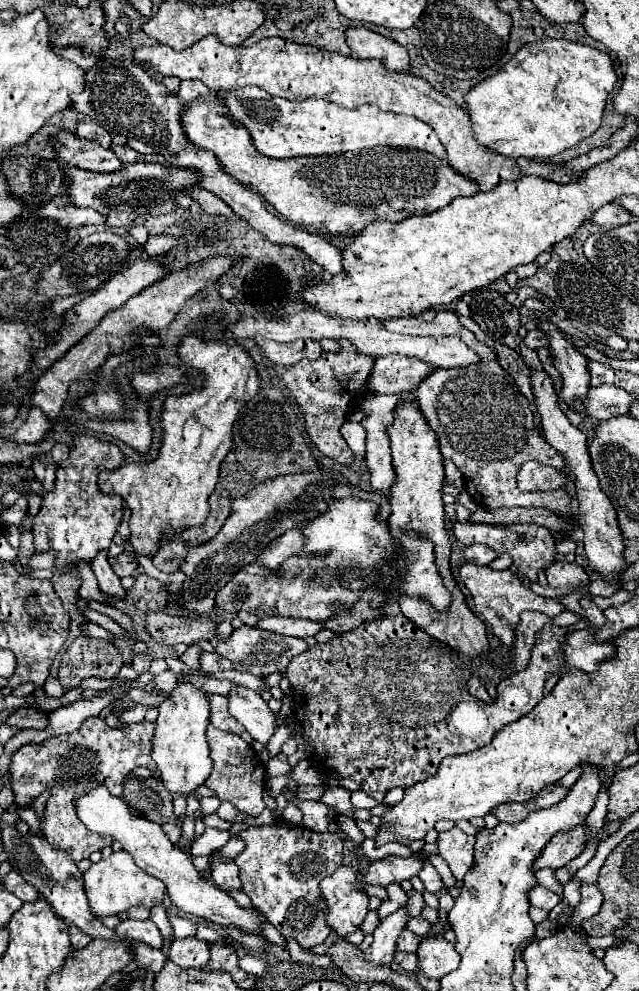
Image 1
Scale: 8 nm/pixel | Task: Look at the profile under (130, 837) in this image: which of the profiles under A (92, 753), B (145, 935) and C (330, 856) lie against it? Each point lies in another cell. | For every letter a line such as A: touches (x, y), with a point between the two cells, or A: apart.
A: touches (82, 821)
B: apart
C: touches (262, 913)

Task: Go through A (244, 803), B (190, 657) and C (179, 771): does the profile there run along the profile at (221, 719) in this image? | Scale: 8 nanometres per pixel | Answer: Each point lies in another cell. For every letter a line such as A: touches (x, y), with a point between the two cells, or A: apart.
A: touches (223, 729)
B: apart
C: touches (209, 709)

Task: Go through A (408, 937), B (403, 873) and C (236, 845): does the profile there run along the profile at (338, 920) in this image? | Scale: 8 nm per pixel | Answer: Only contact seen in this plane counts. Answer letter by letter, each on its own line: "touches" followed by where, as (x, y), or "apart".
A: apart
B: touches (357, 886)
C: apart

